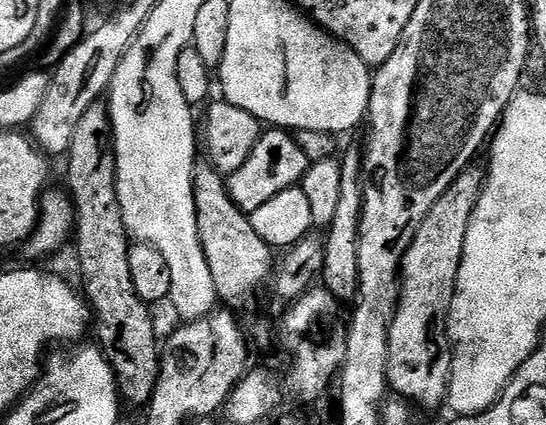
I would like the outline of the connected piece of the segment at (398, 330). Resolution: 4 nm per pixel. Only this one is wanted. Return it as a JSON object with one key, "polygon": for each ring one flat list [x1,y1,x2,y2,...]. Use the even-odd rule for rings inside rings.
{"polygon":[[469,167,456,176,454,183,450,183,450,187,446,187,446,191,438,199,438,203,434,203,434,207,430,207,430,215,426,215,426,219,422,219,422,227,418,227,418,235,414,235,414,243,410,243,410,247,406,251,406,255,400,264,400,297,396,303,396,314,392,320,390,327,390,351,388,352,388,383,393,394,399,395,401,398,407,399,413,406,421,405,424,409,436,409,439,405,443,406,448,399,448,384,452,378,452,342,448,339,448,316,450,315,450,307,454,299,454,291,458,283,458,271,462,263,462,255,464,254,464,244,466,243,466,231,470,227,470,219,474,207,480,198,480,192,484,190,484,179,486,176,483,168]]}

